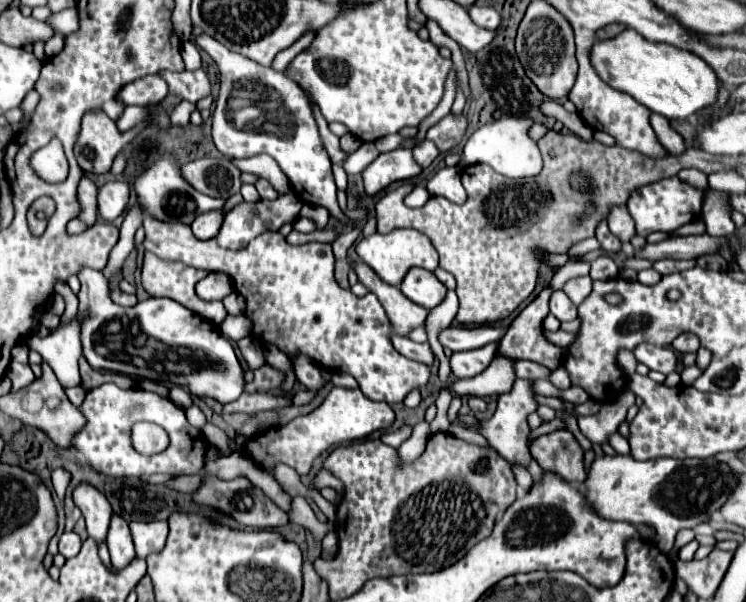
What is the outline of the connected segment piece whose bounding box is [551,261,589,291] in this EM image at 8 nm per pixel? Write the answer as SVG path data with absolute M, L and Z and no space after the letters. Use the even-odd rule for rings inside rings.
M569 261L567 265L563 265L563 267L559 269L557 275L553 275L553 281L551 281L553 291L561 289L561 285L563 285L565 281L569 281L569 279L573 279L573 277L579 277L579 275L589 275L589 263L571 263L571 261Z

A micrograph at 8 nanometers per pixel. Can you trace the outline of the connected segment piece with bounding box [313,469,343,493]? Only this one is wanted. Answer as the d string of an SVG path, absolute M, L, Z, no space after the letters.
M323 469L323 471L319 471L319 474L316 475L313 483L316 488L331 485L331 487L335 487L335 489L337 489L337 493L343 493L343 485L341 485L337 479L333 479L333 475L331 475L329 471L325 471L325 469Z

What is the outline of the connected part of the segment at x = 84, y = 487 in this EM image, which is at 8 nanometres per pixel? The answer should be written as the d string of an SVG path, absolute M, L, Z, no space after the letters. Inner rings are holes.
M79 483L73 489L73 501L87 521L89 537L93 537L97 543L105 541L111 519L111 505L107 497L103 497L103 493L91 483Z

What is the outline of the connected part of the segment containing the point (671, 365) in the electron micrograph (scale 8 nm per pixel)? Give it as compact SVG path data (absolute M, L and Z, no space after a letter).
M639 345L635 351L635 359L643 365L647 365L653 371L659 371L663 375L669 375L677 369L677 355L673 353L673 349L663 349L657 345Z

